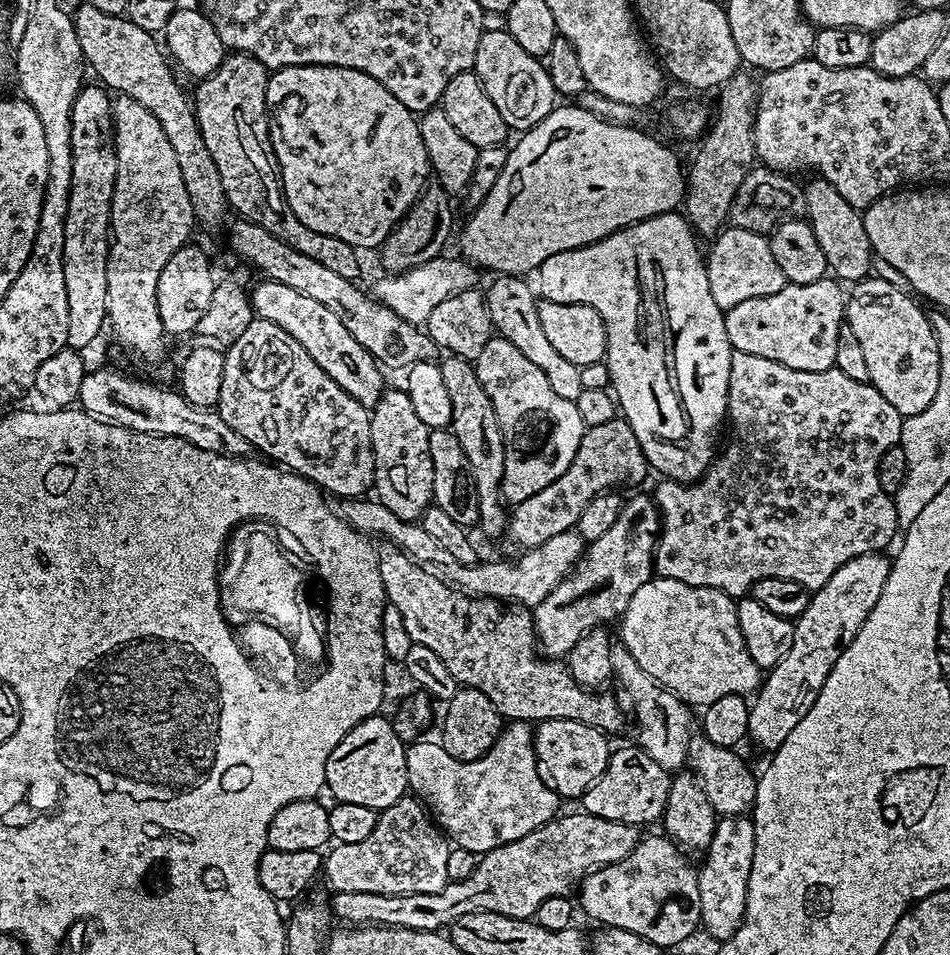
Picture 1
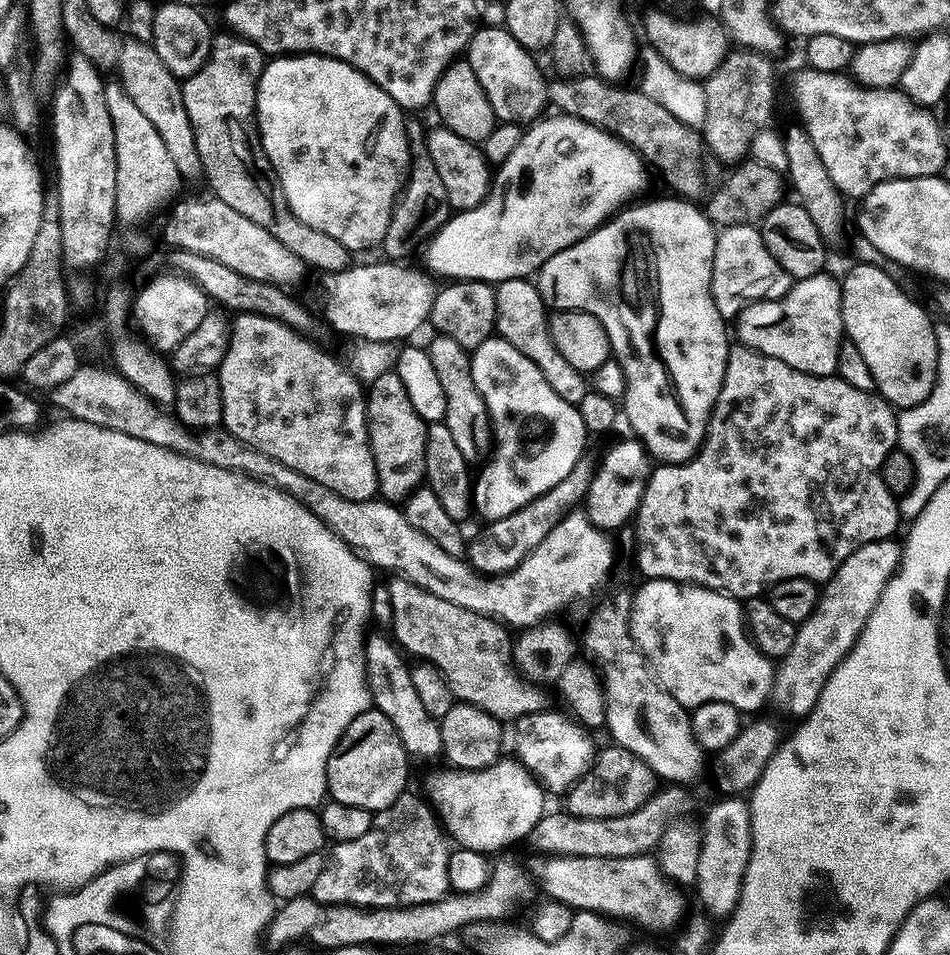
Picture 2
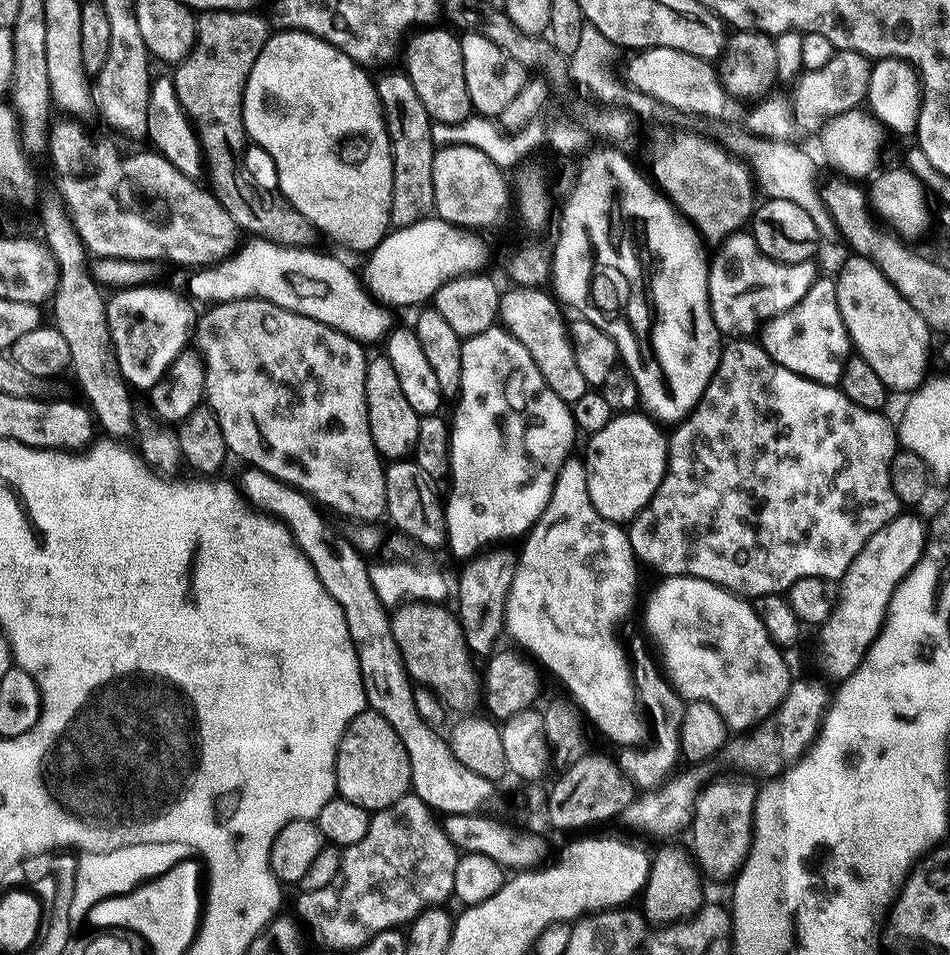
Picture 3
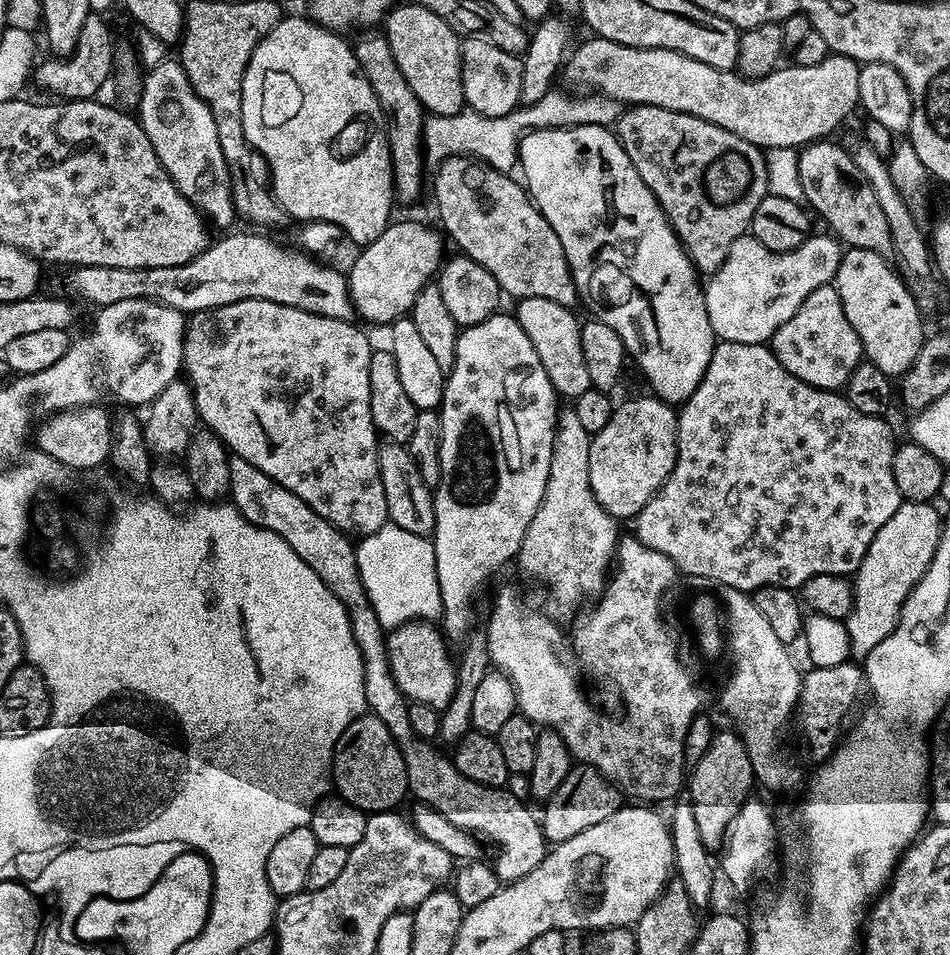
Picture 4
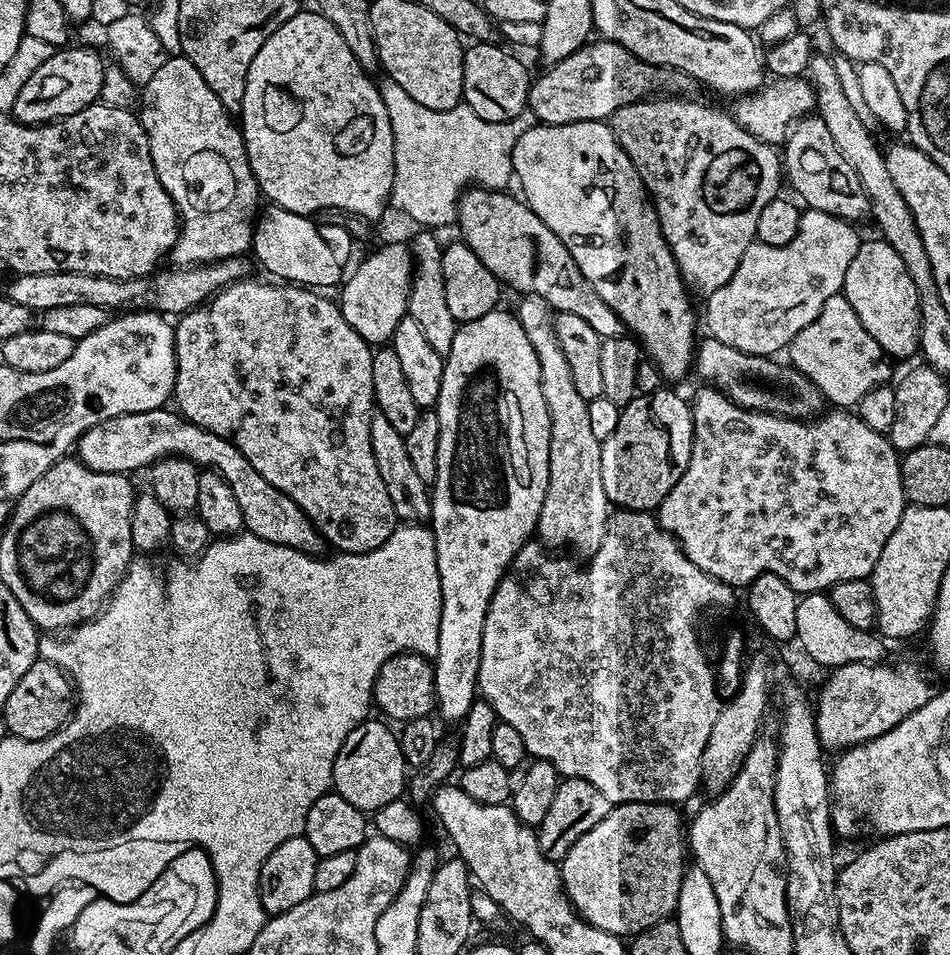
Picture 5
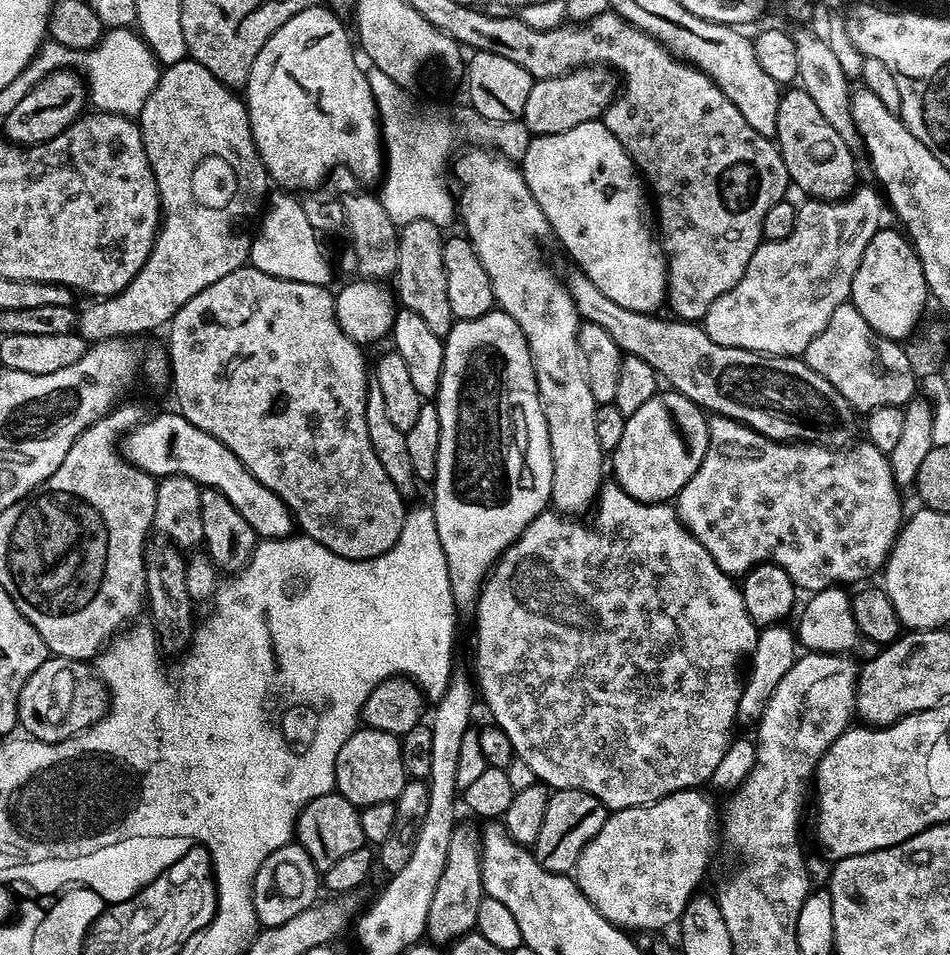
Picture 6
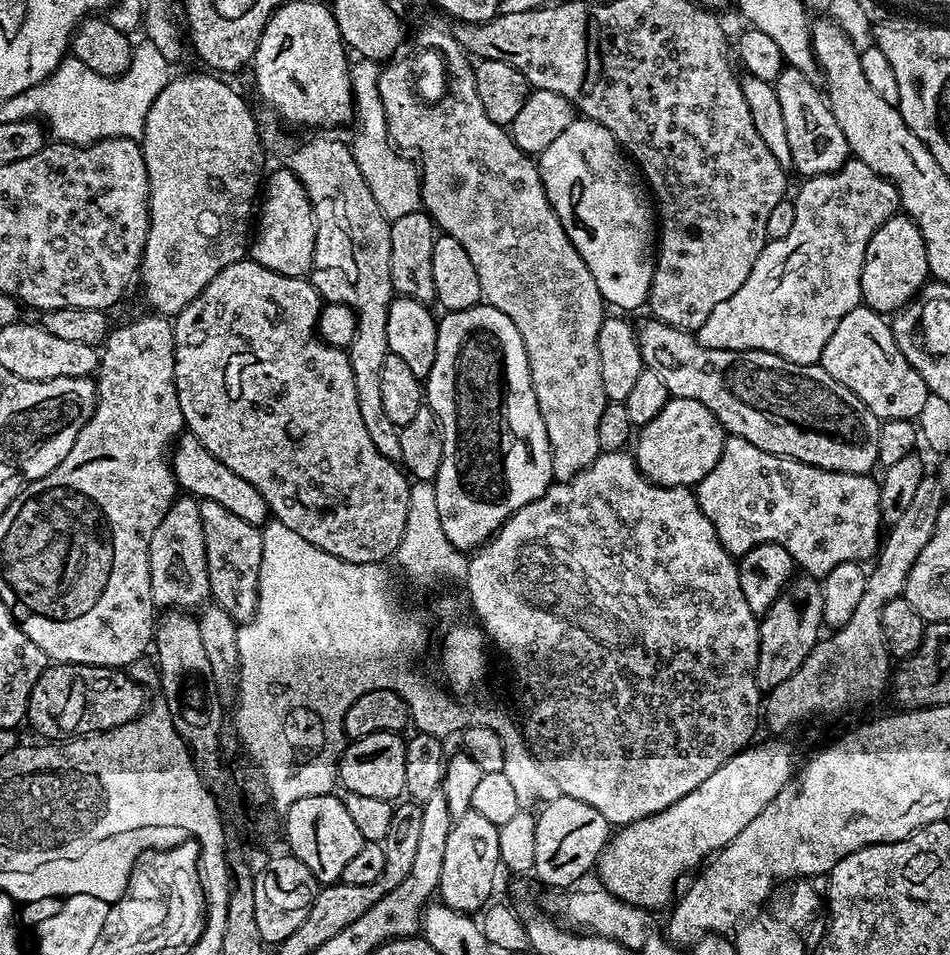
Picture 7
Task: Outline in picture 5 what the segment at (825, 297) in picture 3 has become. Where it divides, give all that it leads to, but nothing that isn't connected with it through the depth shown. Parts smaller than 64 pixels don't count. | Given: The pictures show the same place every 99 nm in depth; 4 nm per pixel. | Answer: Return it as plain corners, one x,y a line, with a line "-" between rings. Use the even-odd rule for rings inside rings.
842,294
831,296
826,306
822,306
818,318
814,318
806,330
800,330
788,343
786,356
789,356
791,367
810,378
825,401
832,403
833,400
836,403
833,405
840,410
855,409
857,402
865,394
870,394
870,390
891,381
893,361
885,358
878,342
870,338
866,326
858,322
854,306
850,306

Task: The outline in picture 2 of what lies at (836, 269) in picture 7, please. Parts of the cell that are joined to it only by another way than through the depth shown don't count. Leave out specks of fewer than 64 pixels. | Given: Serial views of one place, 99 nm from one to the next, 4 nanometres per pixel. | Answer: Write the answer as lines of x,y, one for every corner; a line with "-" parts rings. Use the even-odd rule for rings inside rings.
755,223
729,224
717,231
712,262
712,297
721,316
739,317
746,305
755,304
767,297
775,284
787,285
789,280
788,273
774,262
770,250
766,250
766,242
762,242
762,234

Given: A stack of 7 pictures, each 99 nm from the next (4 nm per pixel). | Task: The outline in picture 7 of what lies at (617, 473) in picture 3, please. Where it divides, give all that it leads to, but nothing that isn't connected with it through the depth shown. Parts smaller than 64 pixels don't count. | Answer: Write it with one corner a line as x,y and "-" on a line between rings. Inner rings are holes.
673,396
635,433
636,464
651,484
661,484
664,488
692,488
718,466
725,439
724,427
713,412
702,406
702,402

